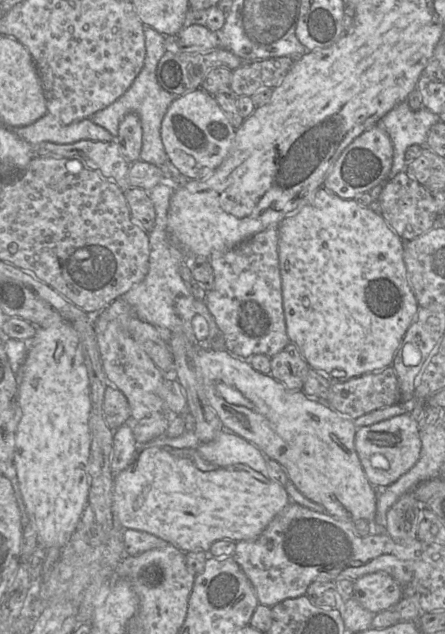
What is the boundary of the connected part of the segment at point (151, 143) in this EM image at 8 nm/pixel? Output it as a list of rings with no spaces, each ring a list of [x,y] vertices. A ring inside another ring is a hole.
[[[144,25],[144,37],[146,48],[144,65],[131,86],[115,102],[94,113],[89,119],[108,130],[116,138],[119,124],[124,116],[128,113],[137,114],[140,118],[143,131],[140,159],[160,167],[168,160],[161,138],[162,120],[170,104],[179,96],[164,90],[159,85],[156,76],[158,62],[166,52],[164,47],[165,36],[154,28]]]

